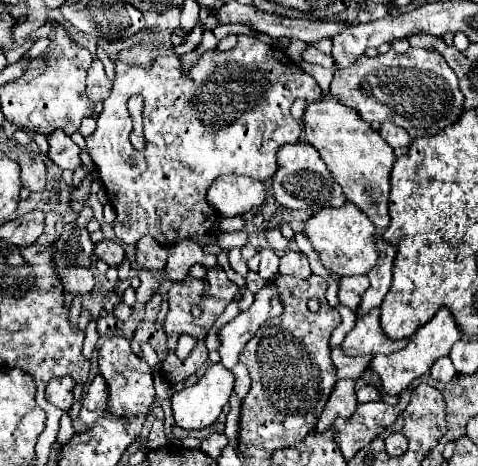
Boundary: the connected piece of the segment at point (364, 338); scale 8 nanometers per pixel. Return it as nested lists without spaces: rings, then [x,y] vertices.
[[[373,308],[367,316],[357,318],[355,328],[345,336],[341,350],[347,356],[365,356],[365,354],[391,354],[401,350],[407,340],[393,342],[389,340],[379,326],[379,308]]]

